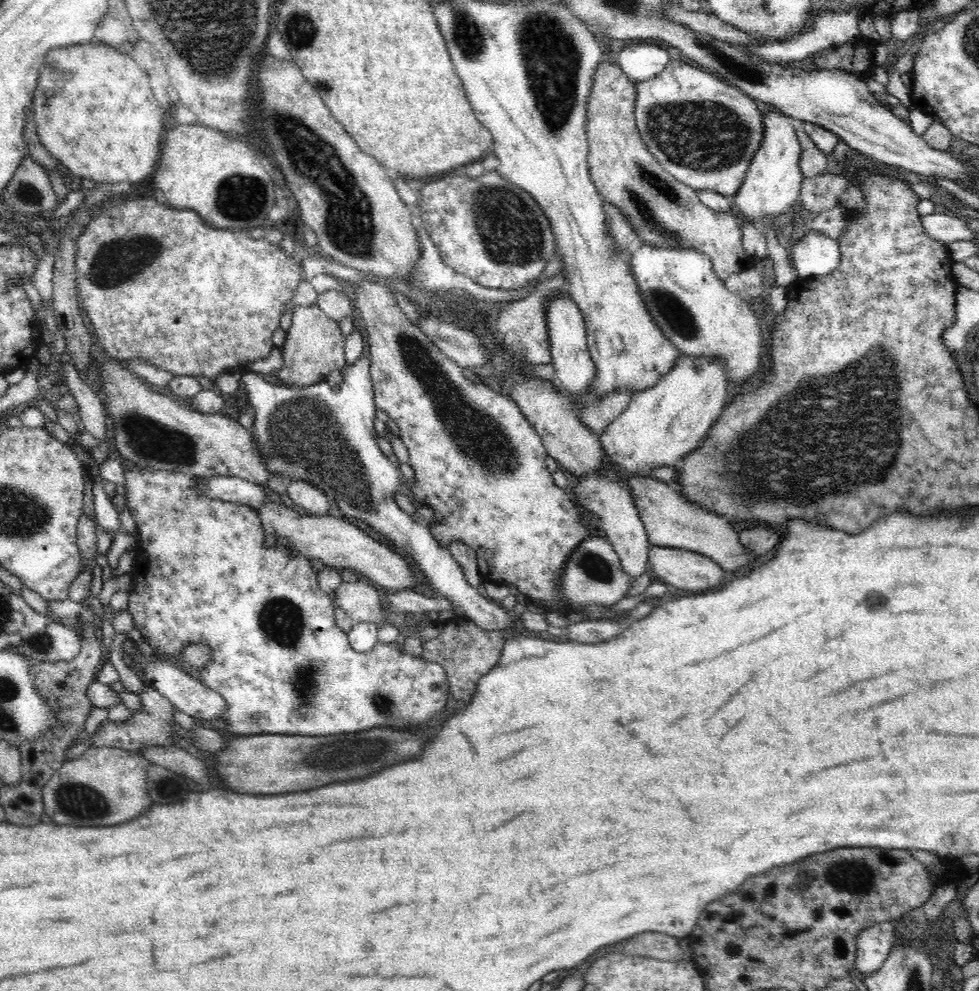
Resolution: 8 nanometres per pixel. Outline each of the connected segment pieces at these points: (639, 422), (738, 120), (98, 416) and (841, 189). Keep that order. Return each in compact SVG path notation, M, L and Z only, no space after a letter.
M680 353L668 374L656 386L637 393L623 414L599 435L607 455L606 466L590 476L569 476L575 498L586 512L600 518L599 531L608 537L631 578L650 571L647 560L651 542L634 504L629 478L642 475L656 479L651 472L654 467L674 467L698 447L728 402L728 383L720 359Z
M677 60L668 61L662 72L658 72L650 80L638 82L635 87L636 127L648 150L662 164L662 168L670 172L676 181L694 190L712 190L731 199L744 183L752 156L756 154L764 138L764 117L758 109L758 102L744 91L716 78L695 64Z
M86 384L78 388L75 400L80 407L78 416L85 427L85 432L90 433L94 438L103 440L107 432L106 421L108 421L104 404Z
M842 174L818 175L814 178L806 178L801 185L800 204L804 212L810 212L814 216L832 210L839 205L840 196L855 186L851 178Z

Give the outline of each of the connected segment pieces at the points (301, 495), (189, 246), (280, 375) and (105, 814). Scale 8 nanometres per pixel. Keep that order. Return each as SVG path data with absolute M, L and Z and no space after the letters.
M290 481L287 484L285 494L296 506L304 508L310 515L326 515L328 513L329 498L327 494L309 482Z
M129 198L122 204L108 204L101 208L100 214L83 228L76 241L77 251L75 271L77 289L81 298L81 306L87 312L94 327L95 335L104 350L119 360L144 360L156 368L161 368L175 375L206 376L213 381L226 370L239 370L250 362L266 359L275 347L272 338L274 332L280 328L280 318L286 310L286 304L294 300L294 294L305 280L300 269L300 263L292 259L278 244L256 239L244 230L230 230L214 228L204 222L204 219L194 210L173 209L166 204L158 203L154 198L132 200Z
M317 304L314 306L295 305L292 314L292 324L286 332L282 349L284 366L276 372L277 379L282 386L312 386L319 381L326 381L330 372L345 366L344 346L345 338L340 331L338 322L330 319Z
M90 746L77 759L64 761L44 784L43 805L46 818L76 826L116 826L130 822L150 810L154 802L148 795L146 772L151 762L137 752Z

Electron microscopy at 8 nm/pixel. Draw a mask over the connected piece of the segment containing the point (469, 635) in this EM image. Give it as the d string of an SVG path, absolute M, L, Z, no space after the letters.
M455 615L442 625L441 633L433 639L422 642L422 660L440 664L449 682L449 694L460 703L468 703L476 694L480 678L486 676L501 656L506 642L506 629L484 631L462 615Z

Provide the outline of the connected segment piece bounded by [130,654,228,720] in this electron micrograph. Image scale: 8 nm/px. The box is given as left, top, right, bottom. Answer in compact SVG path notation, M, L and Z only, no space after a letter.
M143 654L130 655L130 657L132 657L133 661L130 668L138 672L144 686L148 685L162 693L176 707L176 710L186 712L186 714L195 718L204 718L204 720L218 720L218 718L224 716L224 712L228 708L226 699L220 696L220 693L204 685L202 681L198 681L188 673L180 671L170 663L162 662L161 660L147 660Z

